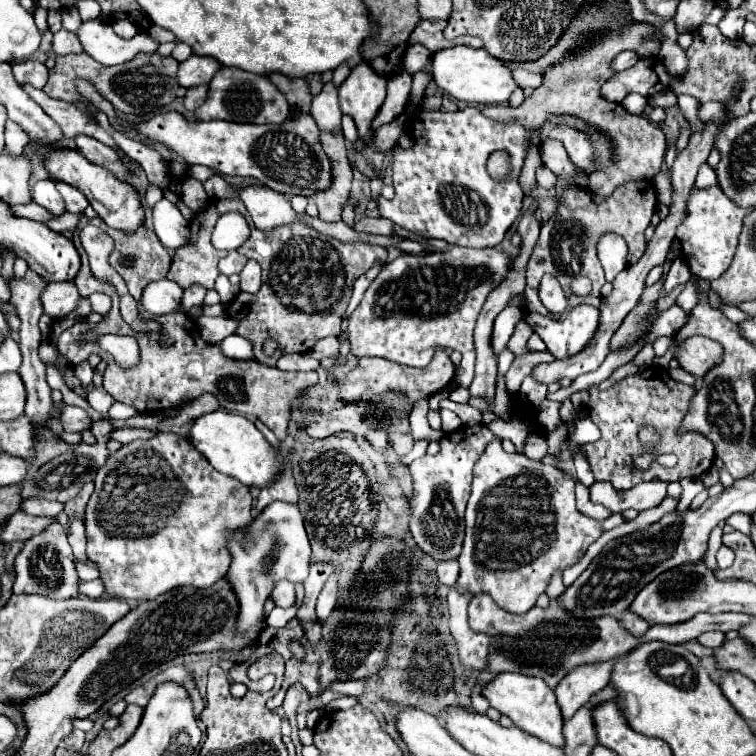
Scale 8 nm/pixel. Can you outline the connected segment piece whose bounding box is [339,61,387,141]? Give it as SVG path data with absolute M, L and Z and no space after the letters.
M365 61L355 65L349 77L339 85L341 111L353 117L359 137L367 141L371 139L369 123L385 99L385 85L387 81L383 81L383 77L379 77Z

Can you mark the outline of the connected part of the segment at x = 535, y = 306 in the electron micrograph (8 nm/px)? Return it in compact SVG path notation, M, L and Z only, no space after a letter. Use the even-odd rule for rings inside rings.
M631 181L627 185L619 185L611 197L599 197L589 191L577 191L575 187L569 187L561 195L561 203L557 205L555 217L551 217L545 225L541 225L541 237L531 255L531 267L527 269L527 289L523 293L525 311L531 311L531 313L537 311L539 315L550 314L545 307L541 307L541 301L537 297L539 281L545 273L553 273L563 285L563 290L569 294L568 300L574 300L573 304L569 305L569 308L563 313L563 317L566 317L575 305L588 304L599 307L601 303L599 289L605 283L605 273L595 253L599 237L607 231L613 231L625 237L625 241L629 243L629 263L639 261L639 257L645 253L647 243L645 243L643 233L649 227L651 217L655 213L653 205L657 205L657 197L655 197L655 189L651 181ZM575 277L591 279L593 291L584 297L572 294L571 281Z

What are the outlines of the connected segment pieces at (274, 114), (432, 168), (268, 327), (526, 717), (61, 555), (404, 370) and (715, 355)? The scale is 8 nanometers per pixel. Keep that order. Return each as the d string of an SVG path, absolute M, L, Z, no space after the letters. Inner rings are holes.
M223 67L209 83L205 103L195 111L197 119L225 119L235 123L283 123L291 111L285 95L263 75L255 75L237 67Z
M465 107L459 111L429 111L429 109L421 109L417 113L417 119L421 121L421 133L423 133L423 141L413 141L413 145L409 149L395 145L393 153L405 153L405 163L401 163L403 159L397 159L399 167L413 167L411 169L397 169L397 193L391 200L377 200L378 210L381 211L383 217L391 219L395 225L405 227L413 233L419 233L421 237L427 239L445 239L451 245L463 245L463 247L495 247L503 241L507 229L513 225L513 221L517 219L517 215L521 213L521 187L517 183L517 173L523 165L523 161L527 159L529 153L529 145L527 141L537 137L537 141L545 141L545 139L555 139L561 141L565 145L565 149L569 151L571 159L587 169L593 171L595 169L595 149L593 149L593 139L575 129L569 127L565 123L553 123L553 121L545 121L543 127L539 129L527 129L523 123L499 123L493 121L489 117L485 117L481 113L479 107ZM495 149L507 149L511 155L511 163L513 163L513 177L505 179L505 181L497 181L491 179L485 171L485 163L487 157L495 151Z
M291 223L281 225L273 231L259 231L255 225L251 225L251 237L239 247L239 253L245 257L251 257L261 263L263 267L263 289L259 289L255 295L249 295L247 311L243 315L243 295L235 297L229 305L229 315L243 319L237 333L251 339L255 343L255 359L267 365L273 365L279 359L279 353L307 353L313 349L313 345L329 335L341 333L341 311L343 305L349 305L353 283L371 269L377 261L387 261L387 249L379 245L369 243L341 243L337 239L325 237L311 227L303 223ZM271 339L277 341L277 351L273 357L265 357L263 343Z
M499 673L487 685L483 685L481 691L483 691L483 697L489 701L489 705L495 707L499 713L507 715L515 723L515 727L555 747L563 745L563 733L561 733L563 717L561 717L553 689L549 689L543 679L527 677L521 673Z
M59 523L49 525L49 529L37 537L31 537L23 551L15 559L15 585L13 593L35 593L35 595L45 595L49 599L73 599L79 597L79 575L73 563L73 553L71 545L67 543L65 531L61 529Z
M437 349L433 361L423 369L413 369L413 367L407 367L407 365L399 365L399 363L387 361L383 357L361 357L359 365L341 383L341 399L349 401L349 403L351 401L367 401L367 403L371 403L375 395L379 395L383 391L389 391L389 389L399 389L399 391L407 393L409 409L411 409L417 399L429 397L429 395L445 389L451 383L453 373L455 373L455 365L451 363L445 349Z
M689 337L683 345L675 343L669 347L679 365L693 373L695 377L703 377L715 363L721 361L721 345L707 337Z

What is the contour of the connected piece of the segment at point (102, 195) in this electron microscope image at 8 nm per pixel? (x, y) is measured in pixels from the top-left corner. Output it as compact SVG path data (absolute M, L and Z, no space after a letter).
M29 141L31 149L37 151L43 157L43 165L49 171L49 175L55 181L63 181L73 185L75 189L79 189L89 205L95 209L95 213L113 229L123 229L123 231L135 231L141 223L143 223L143 207L139 203L139 195L135 191L133 185L127 185L115 177L111 177L111 173L99 165L89 163L83 153L79 153L77 149L69 149L69 147L53 147L47 143L35 143Z

